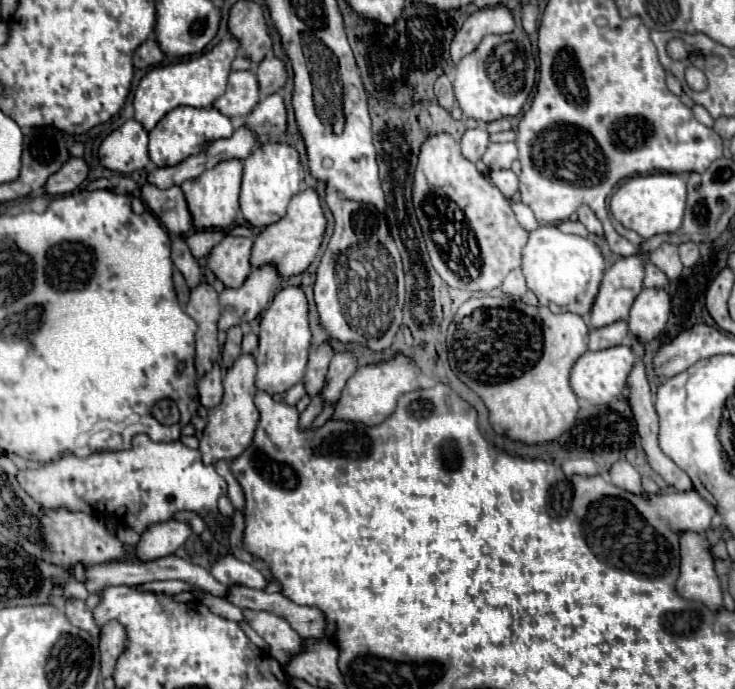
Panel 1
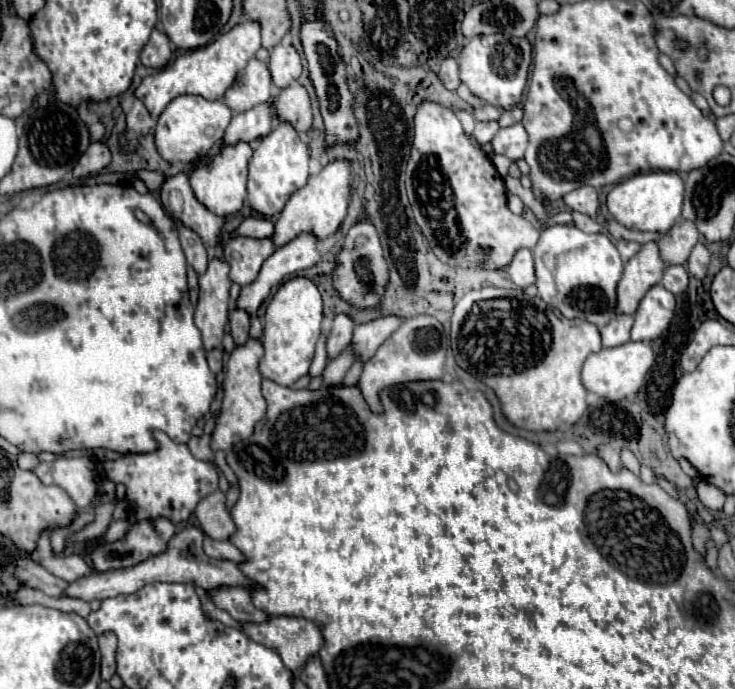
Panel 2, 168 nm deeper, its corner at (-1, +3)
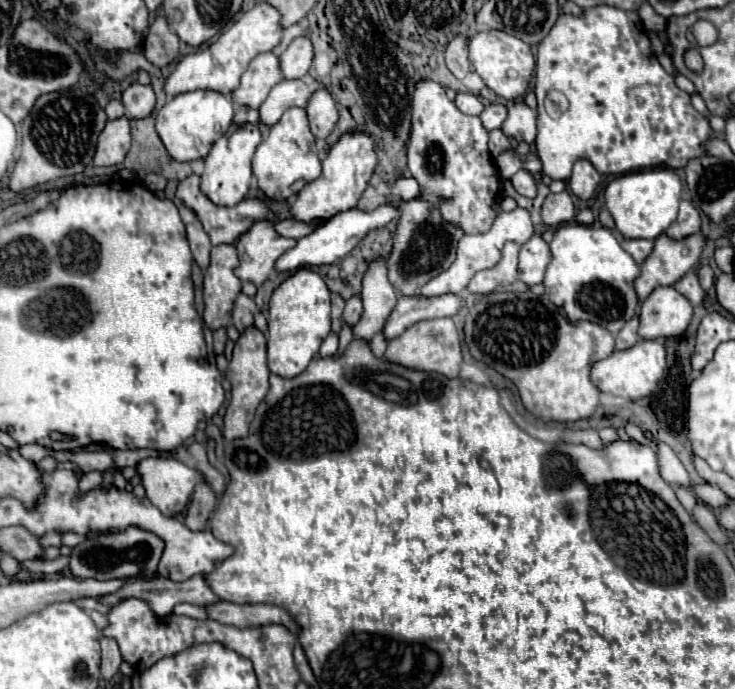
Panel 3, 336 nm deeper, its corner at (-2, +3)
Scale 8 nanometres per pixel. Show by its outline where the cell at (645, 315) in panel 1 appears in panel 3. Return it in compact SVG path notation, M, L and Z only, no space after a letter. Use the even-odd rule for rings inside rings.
M672 286L654 290L640 308L640 338L682 336L692 320L692 304Z

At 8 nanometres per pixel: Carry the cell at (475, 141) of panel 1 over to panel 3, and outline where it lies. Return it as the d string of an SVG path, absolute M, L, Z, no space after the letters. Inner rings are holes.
M486 104L480 118L482 118L482 124L486 126L486 130L494 130L494 128L502 126L502 122L506 120L506 114L508 114L508 110L504 104Z

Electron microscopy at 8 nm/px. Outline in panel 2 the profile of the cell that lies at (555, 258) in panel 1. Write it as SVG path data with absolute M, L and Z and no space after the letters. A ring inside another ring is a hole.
M573 224L547 226L533 248L533 258L539 296L563 316L585 318L599 328L615 316L615 288L623 274L623 262L603 232L585 234Z

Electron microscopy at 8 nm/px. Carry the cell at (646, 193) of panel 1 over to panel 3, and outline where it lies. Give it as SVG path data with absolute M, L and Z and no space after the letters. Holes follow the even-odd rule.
M652 168L616 176L604 192L606 208L616 222L616 230L624 238L656 240L678 216L682 182L670 168Z

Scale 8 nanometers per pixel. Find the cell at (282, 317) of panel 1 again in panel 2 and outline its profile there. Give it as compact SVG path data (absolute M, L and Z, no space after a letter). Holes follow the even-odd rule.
M307 278L287 280L271 298L265 312L263 338L261 338L265 354L259 362L261 376L281 386L291 386L301 376L305 376L309 372L315 344L319 340L321 318L323 318L323 304L315 284Z

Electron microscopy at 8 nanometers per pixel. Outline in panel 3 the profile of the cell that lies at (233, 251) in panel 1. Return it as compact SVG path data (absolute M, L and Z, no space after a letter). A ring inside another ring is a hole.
M272 220L256 222L242 238L238 238L240 266L236 270L242 282L250 280L260 286L274 270L276 260L296 244L294 238L284 238L276 232Z

